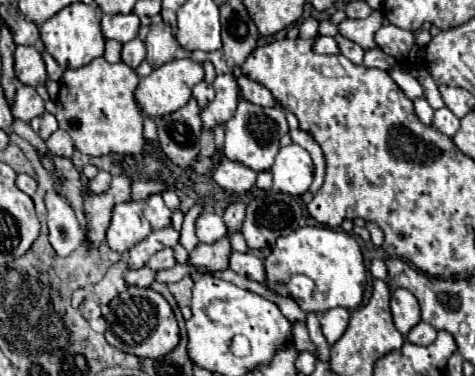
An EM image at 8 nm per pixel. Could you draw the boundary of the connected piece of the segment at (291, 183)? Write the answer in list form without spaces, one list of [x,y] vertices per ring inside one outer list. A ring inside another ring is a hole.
[[[292,143],[280,149],[270,171],[274,175],[274,191],[282,191],[288,195],[304,195],[312,183],[314,163],[304,147]]]

